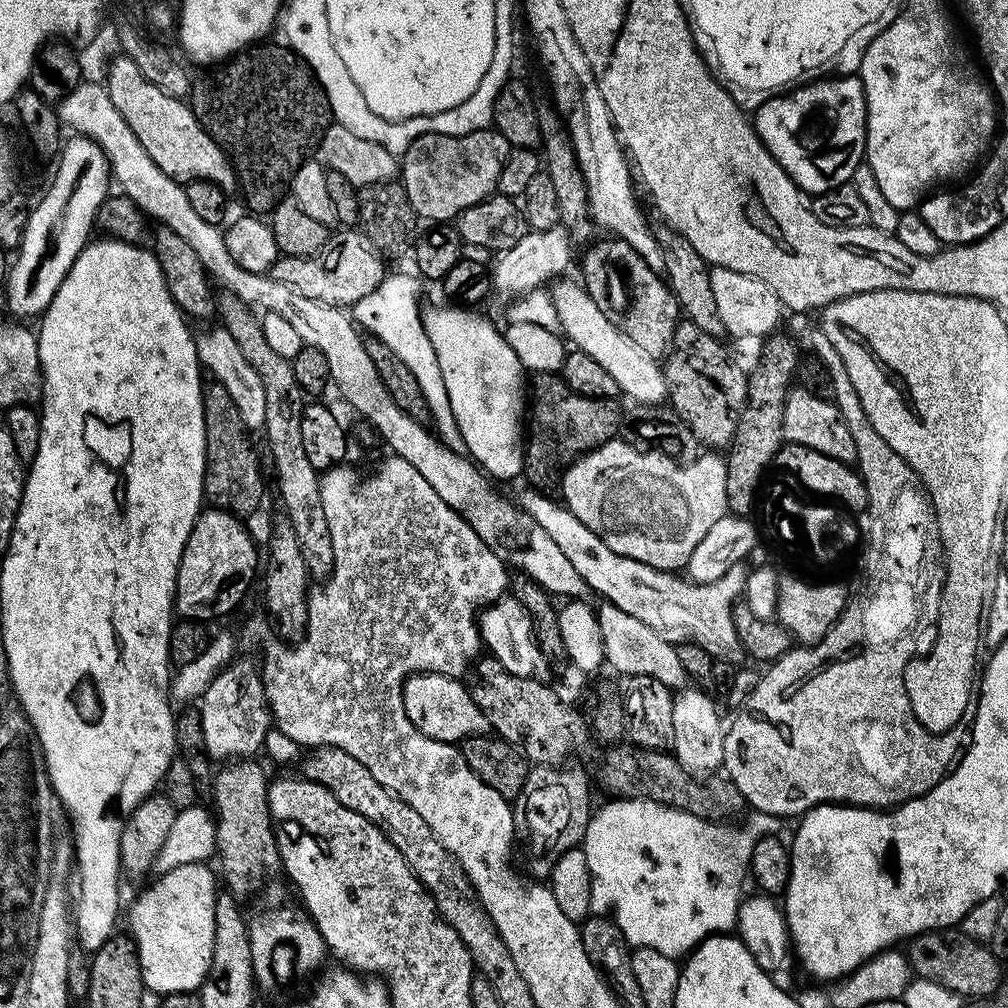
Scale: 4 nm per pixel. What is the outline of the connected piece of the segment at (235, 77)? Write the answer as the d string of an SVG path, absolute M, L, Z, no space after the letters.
M257 42L237 52L219 67L201 71L204 73L190 84L192 112L228 155L228 161L236 171L239 195L244 195L247 211L252 214L271 213L289 195L294 174L319 149L320 140L334 122L328 95L316 80L312 67L283 43L268 43Z

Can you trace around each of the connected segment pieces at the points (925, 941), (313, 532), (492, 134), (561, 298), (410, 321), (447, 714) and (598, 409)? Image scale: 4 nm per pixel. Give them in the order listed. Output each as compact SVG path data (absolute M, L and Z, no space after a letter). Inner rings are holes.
M933 930L911 937L907 945L908 964L919 979L926 982L938 982L946 990L957 992L962 998L988 996L1000 987L1002 979L1001 961L996 959L991 947L970 937L959 930Z
M223 291L217 297L217 317L221 325L234 338L238 348L245 355L246 362L257 370L262 379L266 399L266 422L263 433L274 462L278 478L278 490L284 504L286 519L291 524L305 564L313 579L325 580L332 575L334 562L333 542L322 507L320 474L307 460L302 441L302 410L306 403L305 393L298 386L292 363L275 353L266 340L257 313L233 292ZM223 294L223 295L222 295Z
M495 127L461 136L422 134L422 138L414 138L398 164L398 176L406 190L406 198L410 198L413 213L421 221L455 221L462 210L496 192L498 174L502 174L509 151L508 139Z
M560 278L551 285L550 293L553 305L557 308L559 327L563 335L572 339L579 351L590 354L598 366L603 366L614 382L618 382L621 393L640 406L660 406L665 403L668 395L668 387L664 381L664 370L661 361L657 357L646 354L642 346L635 344L626 334L602 310L598 310L598 302L590 298L590 294L584 289L583 283Z
M411 271L409 272L396 272L393 276L392 273L385 275L384 281L374 290L370 290L366 298L351 305L350 316L365 333L384 342L410 368L414 378L418 380L418 386L422 388L422 394L425 395L431 416L430 424L440 443L452 452L464 454L467 453L466 442L463 441L458 423L454 420L454 412L450 406L446 385L442 380L438 358L435 357L430 338L426 336L426 330L423 328L422 303L420 304L421 281Z
M417 672L404 682L404 709L406 718L422 734L447 744L463 742L470 736L483 736L489 731L488 719L474 702L471 691L460 685L455 676L443 676L437 672Z
M537 373L532 379L522 474L533 489L548 492L551 486L553 488L555 479L578 455L600 447L617 435L622 416L620 420L616 400L592 399L573 393L559 373Z

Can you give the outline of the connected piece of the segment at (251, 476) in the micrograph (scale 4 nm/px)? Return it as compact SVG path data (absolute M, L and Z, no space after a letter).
M215 382L203 385L204 421L206 422L206 466L204 467L204 495L207 503L224 512L233 512L241 518L260 504L264 496L264 484L260 481L260 460L252 449L250 430L234 406L226 386Z

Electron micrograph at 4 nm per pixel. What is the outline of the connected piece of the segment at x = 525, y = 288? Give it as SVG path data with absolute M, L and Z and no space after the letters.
M562 226L541 232L529 230L522 242L514 242L514 246L495 257L496 266L494 264L490 270L495 295L500 295L505 302L512 302L536 289L543 289L550 281L567 273L564 271L572 260L572 248L574 249L574 241Z

